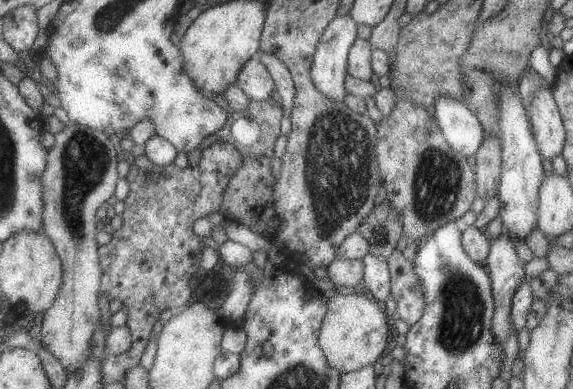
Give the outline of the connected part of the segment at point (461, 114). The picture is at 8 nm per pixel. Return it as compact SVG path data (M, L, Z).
M446 95L435 96L433 118L450 148L466 158L475 154L483 141L483 128L462 101Z

